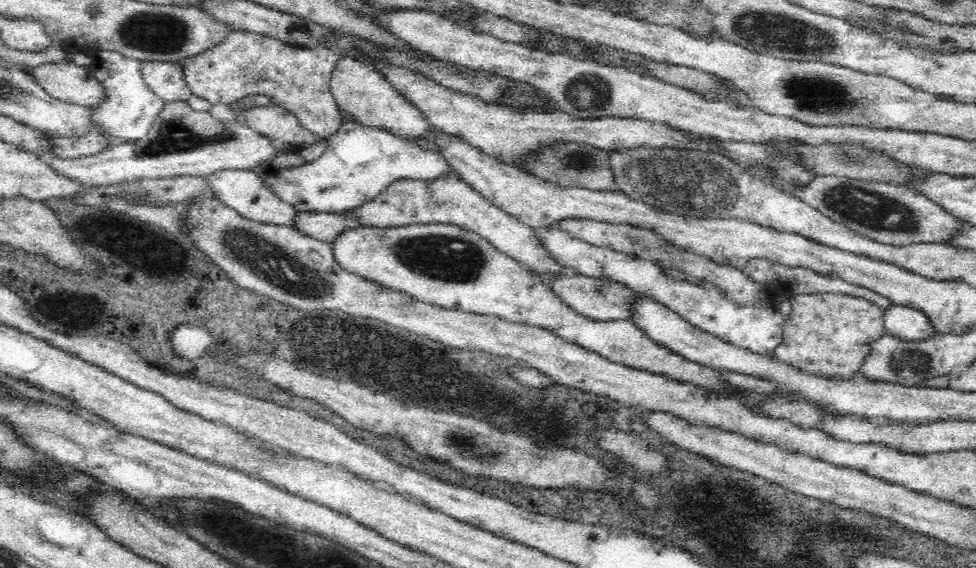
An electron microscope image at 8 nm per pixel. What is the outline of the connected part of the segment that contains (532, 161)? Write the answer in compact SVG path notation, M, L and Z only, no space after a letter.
M556 140L553 144L544 144L528 153L516 156L517 165L538 179L559 185L560 187L587 188L593 191L618 191L615 183L615 169L611 160L618 155L618 149L596 148L586 140Z

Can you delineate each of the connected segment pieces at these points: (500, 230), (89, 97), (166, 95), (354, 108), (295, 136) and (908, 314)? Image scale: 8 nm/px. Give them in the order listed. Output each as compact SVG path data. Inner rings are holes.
M454 171L441 173L434 180L398 178L374 200L355 208L354 211L346 211L345 214L355 214L362 222L362 227L382 229L433 223L458 225L462 229L479 233L500 249L500 252L506 252L508 256L515 257L524 266L539 272L546 280L553 281L560 275L573 273L572 268L551 255L551 249L543 244L543 240L537 236L534 228L492 204L492 201L476 192Z
M68 60L49 62L35 67L33 75L49 96L82 106L100 104L105 89L90 71Z
M143 61L143 79L158 97L166 101L188 101L193 93L184 80L181 62Z
M341 58L333 70L330 89L339 108L343 112L350 112L362 124L383 126L398 136L408 138L420 138L430 127L424 113L397 92L384 75L372 70L368 63Z
M273 104L254 107L236 112L236 114L238 120L252 126L256 132L262 132L264 136L281 145L304 147L320 141L317 135L300 124L296 115L288 109L282 109Z
M890 304L884 310L885 331L902 340L921 340L933 332L928 317L916 308Z

